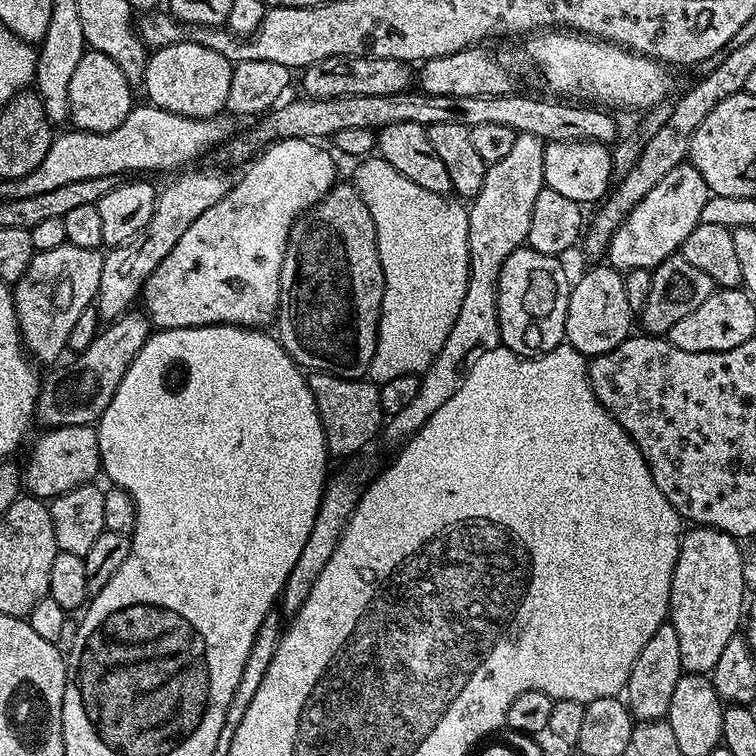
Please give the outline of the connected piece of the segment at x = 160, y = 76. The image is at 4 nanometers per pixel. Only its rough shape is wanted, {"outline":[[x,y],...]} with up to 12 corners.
{"outline":[[199,42],[148,57],[153,105],[191,120],[226,109],[233,61]]}

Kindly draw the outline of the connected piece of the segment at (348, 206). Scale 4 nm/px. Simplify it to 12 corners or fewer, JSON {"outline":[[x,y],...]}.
{"outline":[[337,183],[288,239],[274,321],[301,369],[365,379],[384,275]]}

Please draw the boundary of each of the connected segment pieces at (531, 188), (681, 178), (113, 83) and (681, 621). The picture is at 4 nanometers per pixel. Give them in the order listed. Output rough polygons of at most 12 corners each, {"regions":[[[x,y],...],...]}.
{"regions":[[[517,135],[468,208],[468,289],[448,344],[501,347],[496,278],[527,241],[546,141]],[[674,166],[608,244],[617,270],[657,268],[696,229],[709,190]],[[85,51],[68,114],[81,132],[122,126],[134,89],[114,58]],[[737,537],[680,541],[668,614],[681,669],[708,674],[746,612]]]}

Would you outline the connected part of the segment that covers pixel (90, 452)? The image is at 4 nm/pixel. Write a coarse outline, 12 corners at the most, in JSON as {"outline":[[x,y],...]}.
{"outline":[[95,427],[53,428],[22,480],[55,498],[101,475]]}

